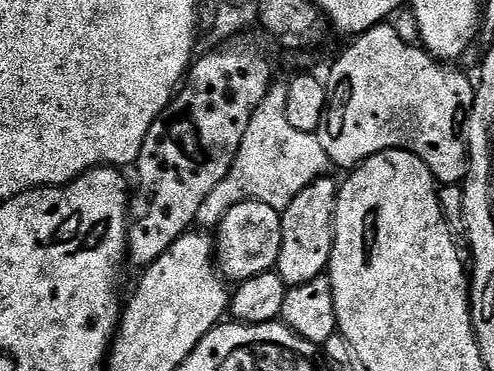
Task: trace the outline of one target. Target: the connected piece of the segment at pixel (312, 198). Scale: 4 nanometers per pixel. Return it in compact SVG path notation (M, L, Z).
M325 175L320 177L314 183L310 183L310 187L306 187L306 191L294 198L294 203L290 203L290 207L286 207L280 214L280 222L282 223L282 251L278 251L278 259L276 260L275 272L288 286L301 285L302 283L310 283L310 279L318 279L325 276L328 260L332 254L332 240L336 234L334 228L336 224L336 194L338 192L337 182L331 181L331 176Z

